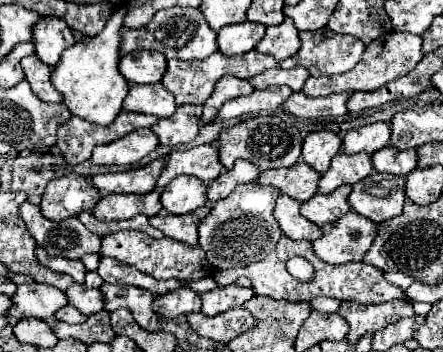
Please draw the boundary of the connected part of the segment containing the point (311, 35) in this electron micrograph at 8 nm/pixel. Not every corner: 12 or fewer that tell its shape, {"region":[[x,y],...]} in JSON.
{"region":[[327,27],[301,31],[301,49],[281,61],[313,77],[353,69],[365,45]]}

